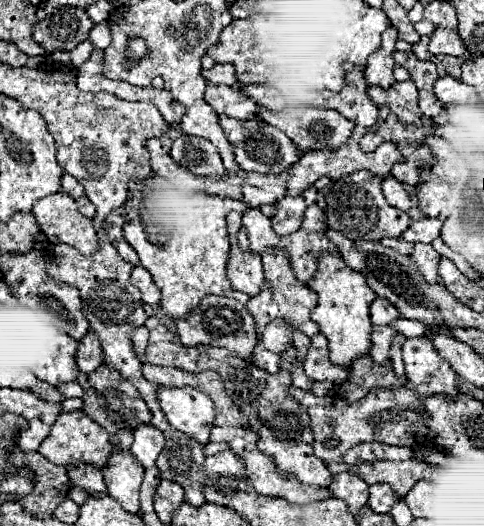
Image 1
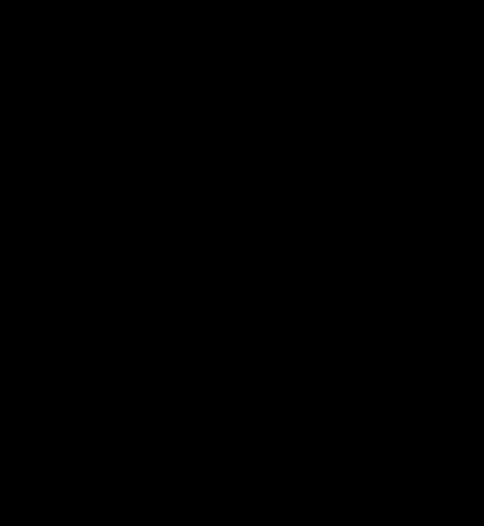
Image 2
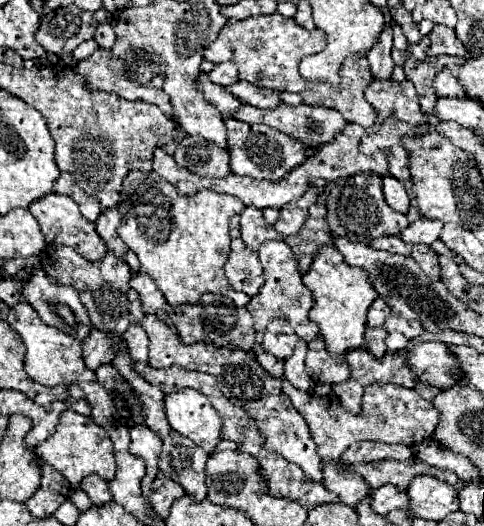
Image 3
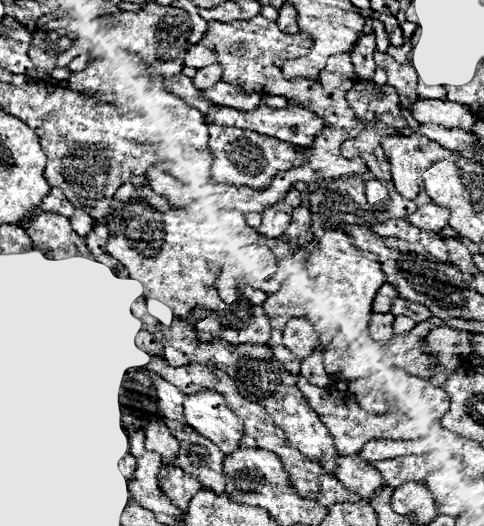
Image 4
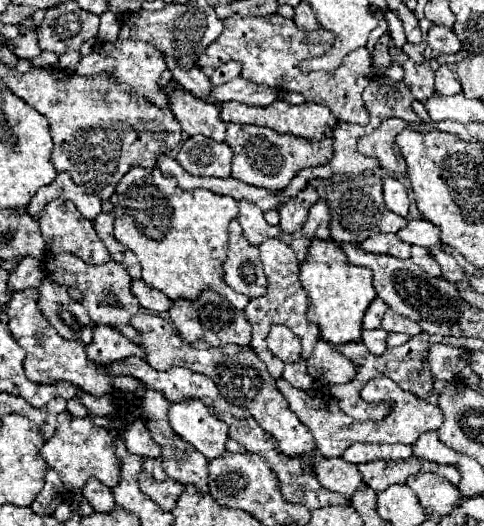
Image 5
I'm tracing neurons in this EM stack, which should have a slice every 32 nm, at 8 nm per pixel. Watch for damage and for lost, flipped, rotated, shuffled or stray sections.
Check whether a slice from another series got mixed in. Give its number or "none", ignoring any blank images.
none

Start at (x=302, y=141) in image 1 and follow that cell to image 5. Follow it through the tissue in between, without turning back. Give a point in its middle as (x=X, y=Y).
(x=309, y=121)

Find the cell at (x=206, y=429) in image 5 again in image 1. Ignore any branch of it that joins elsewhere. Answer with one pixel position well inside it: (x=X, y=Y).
(x=187, y=410)

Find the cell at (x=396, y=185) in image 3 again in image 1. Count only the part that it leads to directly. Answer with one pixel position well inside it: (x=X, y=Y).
(x=395, y=193)

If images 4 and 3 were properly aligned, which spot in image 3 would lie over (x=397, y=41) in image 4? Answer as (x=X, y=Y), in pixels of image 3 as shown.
(x=414, y=38)

